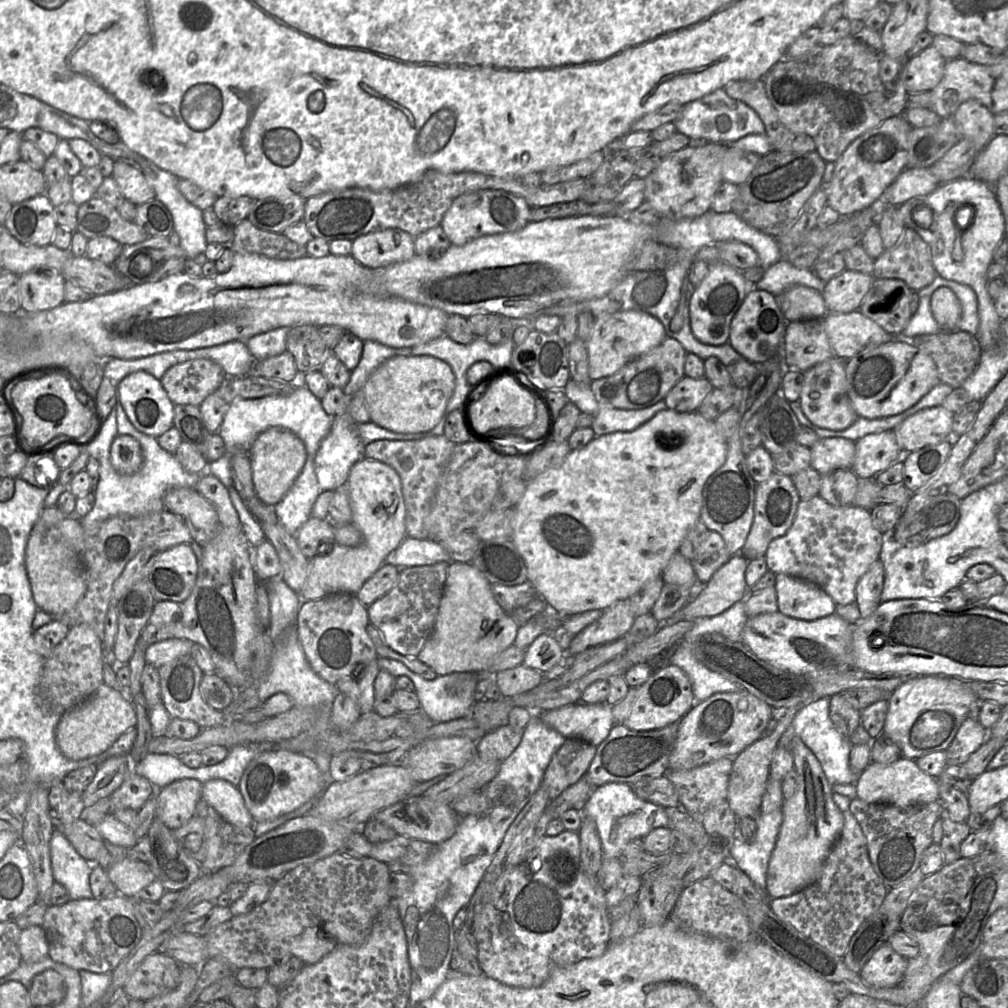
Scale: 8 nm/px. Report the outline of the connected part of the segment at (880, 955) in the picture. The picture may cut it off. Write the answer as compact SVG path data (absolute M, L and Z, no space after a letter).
M885 943L879 947L859 972L869 985L891 987L899 985L907 967L907 959Z

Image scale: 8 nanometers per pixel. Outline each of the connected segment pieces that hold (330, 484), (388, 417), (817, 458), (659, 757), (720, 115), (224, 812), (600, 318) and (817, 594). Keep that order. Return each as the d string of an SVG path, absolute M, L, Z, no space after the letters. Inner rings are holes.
M347 412L333 417L328 435L321 441L314 459L318 484L323 491L346 486L352 466L363 457L363 444Z
M394 356L378 366L361 391L370 421L396 433L418 433L433 429L453 395L455 377L449 364L438 358Z
M819 438L810 447L810 466L821 476L835 469L852 469L855 442L844 438Z
M680 721L650 731L631 730L624 724L614 725L608 737L597 746L596 754L584 777L593 786L599 787L608 783L632 784L645 776L666 775L679 723Z
M723 88L683 105L681 117L674 122L676 132L691 139L691 143L733 143L750 134L764 134L765 127L758 114L742 101L730 98Z
M211 779L202 784L201 794L227 822L236 826L254 826L237 786L223 779Z
M627 310L599 314L594 317L594 325L586 342L590 379L613 375L629 361L659 345L665 337L663 324L648 313Z
M776 574L778 611L806 621L817 620L836 612L837 604L819 586L802 578Z

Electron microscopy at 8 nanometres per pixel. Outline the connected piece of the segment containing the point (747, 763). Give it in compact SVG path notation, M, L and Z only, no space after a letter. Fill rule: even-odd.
M807 704L782 707L774 711L774 731L768 736L762 736L755 743L744 749L734 757L730 772L727 801L737 819L753 817L760 812L762 797L766 789L770 774L770 763L774 750L781 744L783 733L791 726L797 712Z

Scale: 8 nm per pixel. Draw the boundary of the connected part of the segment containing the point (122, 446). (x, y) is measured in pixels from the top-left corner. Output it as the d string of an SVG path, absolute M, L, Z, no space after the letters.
M117 434L110 446L110 462L119 474L136 473L143 464L143 454L138 441L130 435Z

